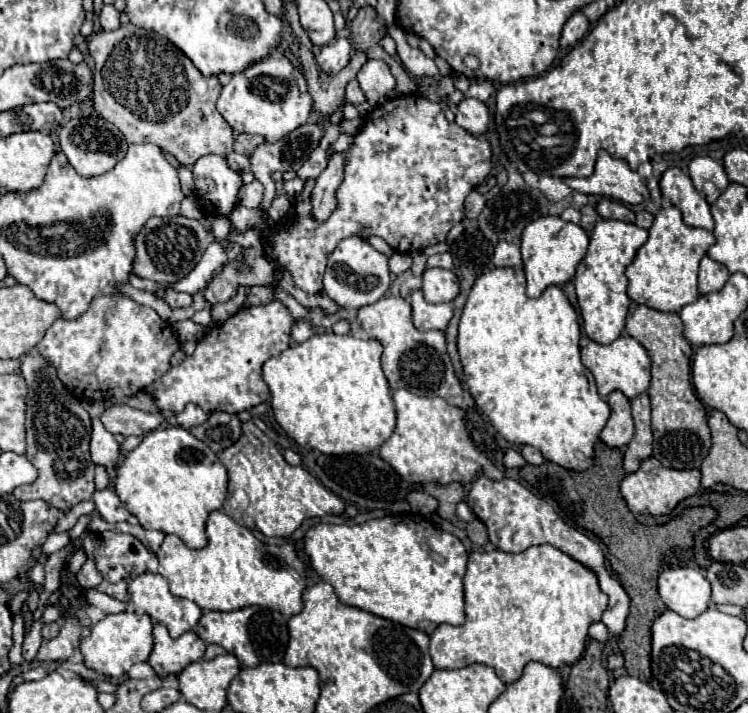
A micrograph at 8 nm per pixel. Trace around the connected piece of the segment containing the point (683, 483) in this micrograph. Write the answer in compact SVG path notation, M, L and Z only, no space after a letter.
M646 458L640 468L632 474L626 474L626 478L620 484L620 492L628 504L628 508L634 514L670 514L676 504L692 494L696 494L700 488L700 470L672 470L664 468L656 458Z

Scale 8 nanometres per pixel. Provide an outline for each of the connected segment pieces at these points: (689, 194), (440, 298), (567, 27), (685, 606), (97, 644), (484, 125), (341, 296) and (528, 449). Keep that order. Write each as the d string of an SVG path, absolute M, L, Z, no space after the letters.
M668 168L660 178L660 190L682 212L686 226L714 230L710 206L692 186L688 172L680 168Z
M426 268L422 274L424 298L432 304L452 302L458 296L458 276L444 268Z
M574 12L574 16L564 24L562 28L562 36L560 36L560 46L568 48L574 42L582 40L586 36L586 32L590 30L590 22L582 12Z
M670 568L658 576L658 594L666 608L684 618L700 616L710 604L710 584L694 568Z
M132 610L108 614L90 628L90 634L86 638L80 640L80 652L84 654L84 664L88 668L104 676L118 678L126 674L134 664L148 660L152 652L152 620L150 616L138 616Z
M464 98L458 104L456 124L462 126L464 130L468 130L470 134L474 134L474 136L484 134L488 130L488 122L490 122L490 112L484 102L480 102L476 98Z
M346 238L338 244L338 248L330 254L328 268L324 274L324 292L342 308L346 310L358 310L366 304L374 304L380 300L390 286L390 270L388 270L388 258L374 250L366 240L362 238Z
M522 446L522 456L524 456L524 460L528 462L528 464L542 464L544 462L544 458L542 458L542 454L540 454L540 450L536 450L536 448L532 448L532 446Z

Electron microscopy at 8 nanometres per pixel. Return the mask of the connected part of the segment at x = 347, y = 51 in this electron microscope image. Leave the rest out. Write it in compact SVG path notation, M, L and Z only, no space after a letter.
M336 38L318 50L316 60L326 74L336 74L348 64L352 52L354 52L354 48L348 38Z

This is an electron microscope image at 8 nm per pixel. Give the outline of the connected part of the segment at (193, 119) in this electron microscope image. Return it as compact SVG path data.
M126 24L118 30L90 36L88 50L94 58L94 108L104 120L112 122L124 134L128 144L156 144L184 166L194 164L204 154L226 156L232 152L232 128L216 110L216 100L222 90L218 78L202 76L186 54L182 54L168 38L134 24Z

